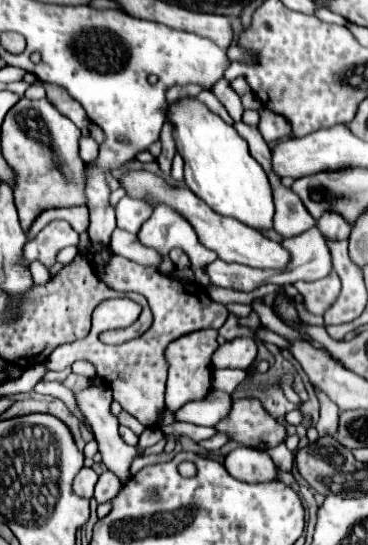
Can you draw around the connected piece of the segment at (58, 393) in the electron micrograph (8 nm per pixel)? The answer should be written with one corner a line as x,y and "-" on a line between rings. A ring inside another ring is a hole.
41,380
35,385
34,391
40,394
50,395
52,397
61,399
67,405
71,413
73,413
73,415
75,415
79,421
84,424
92,433
92,429
89,423
87,423
87,420
77,407
74,393
69,390
63,383
58,381
48,382

